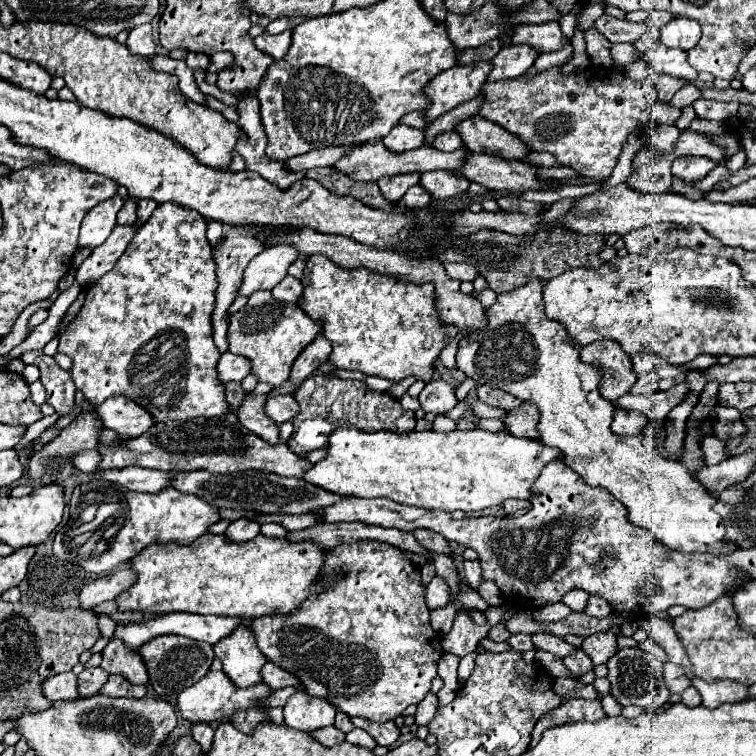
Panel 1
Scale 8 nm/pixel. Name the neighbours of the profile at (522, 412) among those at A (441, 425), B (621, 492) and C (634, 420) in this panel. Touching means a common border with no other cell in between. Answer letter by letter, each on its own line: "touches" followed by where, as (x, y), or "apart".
A: apart
B: touches (538, 417)
C: apart

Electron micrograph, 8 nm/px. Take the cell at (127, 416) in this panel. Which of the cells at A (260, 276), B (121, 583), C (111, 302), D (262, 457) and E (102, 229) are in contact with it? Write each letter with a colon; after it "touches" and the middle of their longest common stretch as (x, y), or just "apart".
A: apart
B: apart
C: touches (132, 400)
D: touches (140, 433)
E: apart

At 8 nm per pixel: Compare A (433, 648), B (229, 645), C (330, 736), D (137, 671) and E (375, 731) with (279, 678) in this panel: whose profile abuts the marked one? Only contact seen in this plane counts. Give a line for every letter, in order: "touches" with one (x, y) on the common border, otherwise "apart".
A: touches (286, 670)
B: touches (259, 671)
C: apart
D: apart
E: apart

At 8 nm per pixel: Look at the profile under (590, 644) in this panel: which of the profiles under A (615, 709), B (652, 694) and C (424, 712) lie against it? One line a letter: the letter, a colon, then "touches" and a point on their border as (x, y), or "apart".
A: apart
B: touches (610, 655)
C: apart

